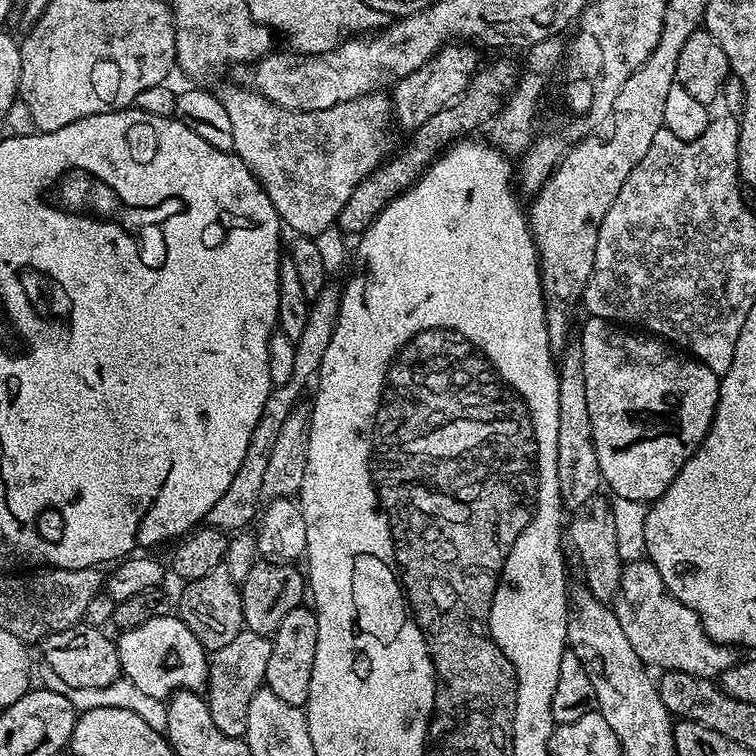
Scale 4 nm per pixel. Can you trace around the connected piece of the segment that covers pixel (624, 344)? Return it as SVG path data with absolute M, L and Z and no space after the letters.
M596 320L593 325L592 344L583 345L586 407L590 410L603 483L613 497L643 502L657 500L706 438L718 406L720 377L699 360L681 354L651 334L637 334L611 320Z

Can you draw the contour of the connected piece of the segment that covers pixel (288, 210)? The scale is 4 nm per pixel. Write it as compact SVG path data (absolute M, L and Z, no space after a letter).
M248 86L230 89L223 93L222 99L234 130L232 151L255 174L274 210L278 210L281 221L301 236L315 238L333 227L339 221L342 206L346 206L354 186L385 163L389 155L387 128L388 123L393 123L394 113L391 99L383 91L313 112L283 108Z

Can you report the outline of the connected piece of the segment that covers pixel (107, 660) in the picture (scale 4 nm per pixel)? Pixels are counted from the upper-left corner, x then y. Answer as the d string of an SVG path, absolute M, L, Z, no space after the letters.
M81 622L72 628L58 630L44 637L42 641L44 660L48 663L49 670L65 684L63 685L65 689L106 687L115 680L121 679L116 640L108 637L106 633L104 628L96 628L93 624Z

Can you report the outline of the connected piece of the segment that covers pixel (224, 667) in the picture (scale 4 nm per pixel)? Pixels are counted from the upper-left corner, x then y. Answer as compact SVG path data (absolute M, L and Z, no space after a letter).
M245 630L238 634L238 638L234 638L234 642L211 653L208 661L206 699L214 726L218 726L222 734L241 738L246 734L250 700L260 688L265 687L266 662L270 662L271 649L272 642L269 637Z

